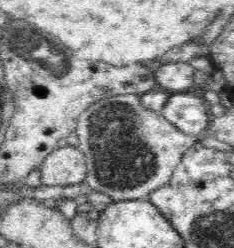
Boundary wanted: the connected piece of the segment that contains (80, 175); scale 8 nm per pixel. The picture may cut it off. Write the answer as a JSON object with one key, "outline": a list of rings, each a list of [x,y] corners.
{"outline":[[[78,146],[53,150],[40,165],[40,182],[49,187],[85,183],[88,172],[86,157]]]}

